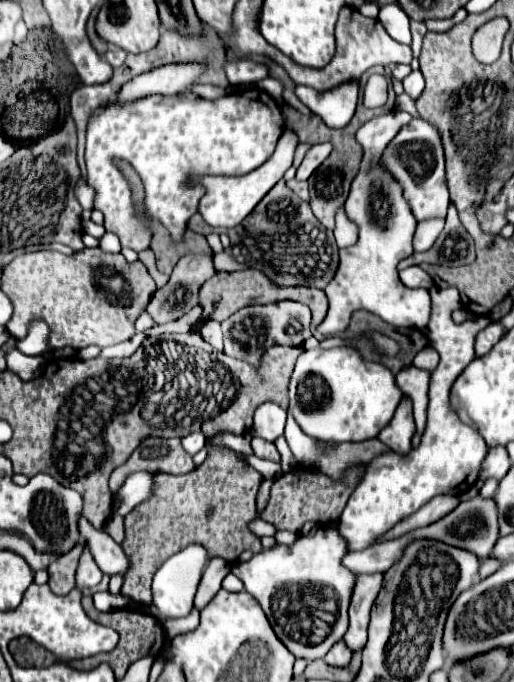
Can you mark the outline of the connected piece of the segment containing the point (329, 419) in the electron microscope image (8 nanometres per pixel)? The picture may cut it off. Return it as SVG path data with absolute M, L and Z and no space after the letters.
M351 347L303 351L289 385L289 411L299 427L321 441L365 441L377 437L391 421L403 393L393 373L381 363L365 361Z

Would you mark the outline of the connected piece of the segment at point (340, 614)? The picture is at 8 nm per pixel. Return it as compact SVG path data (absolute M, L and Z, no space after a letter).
M319 527L313 537L301 535L289 547L277 543L271 549L263 549L255 553L247 563L231 567L231 573L235 573L243 581L245 591L259 601L261 609L265 611L273 631L283 641L283 645L295 657L315 661L315 659L321 659L333 647L333 643L343 639L347 631L347 609L349 609L349 601L353 593L355 575L349 569L343 569L341 565L341 559L345 553L347 553L347 545L343 549L343 537L337 533L337 529Z

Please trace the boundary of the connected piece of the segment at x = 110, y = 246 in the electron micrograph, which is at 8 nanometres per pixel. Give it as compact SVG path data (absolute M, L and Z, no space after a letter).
M109 231L99 239L99 247L101 247L101 251L105 251L105 253L119 253L119 251L121 251L119 237L117 237L115 233L109 233Z

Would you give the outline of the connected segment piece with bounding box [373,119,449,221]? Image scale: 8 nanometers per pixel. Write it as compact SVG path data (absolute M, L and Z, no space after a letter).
M413 119L409 121L409 125L403 125L397 131L397 137L393 137L389 149L379 157L379 161L373 161L373 165L385 165L385 169L393 173L393 179L401 185L405 201L409 201L409 207L413 209L417 221L445 217L449 207L449 193L445 183L443 145L439 131L425 119Z

